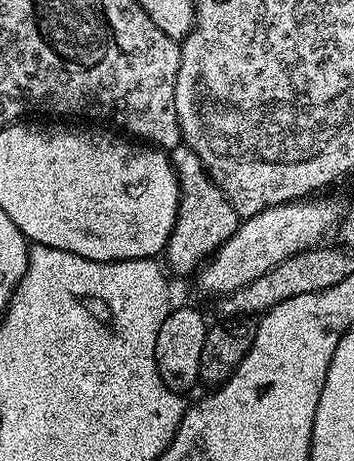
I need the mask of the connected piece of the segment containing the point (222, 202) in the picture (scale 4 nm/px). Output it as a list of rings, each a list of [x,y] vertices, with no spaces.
[[[179,143],[170,149],[169,155],[179,183],[179,209],[165,249],[166,267],[172,273],[187,276],[190,272],[191,275],[198,273],[211,255],[239,229],[241,217],[188,144]]]

